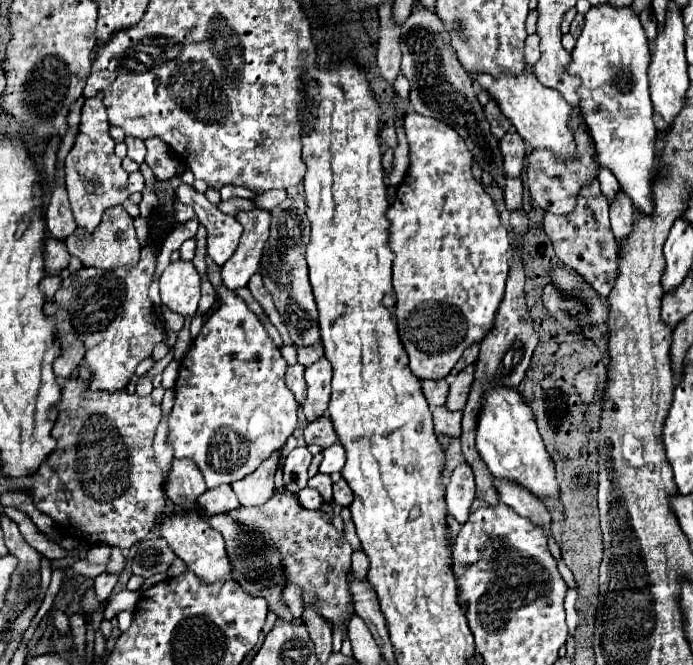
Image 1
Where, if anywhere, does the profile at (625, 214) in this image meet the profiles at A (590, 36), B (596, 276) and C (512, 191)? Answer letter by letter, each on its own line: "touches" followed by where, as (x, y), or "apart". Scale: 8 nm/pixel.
A: touches (628, 197)
B: touches (610, 224)
C: apart

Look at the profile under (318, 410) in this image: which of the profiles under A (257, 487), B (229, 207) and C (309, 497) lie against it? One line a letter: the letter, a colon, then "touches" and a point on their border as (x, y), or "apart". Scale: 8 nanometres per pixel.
A: apart
B: apart
C: apart

